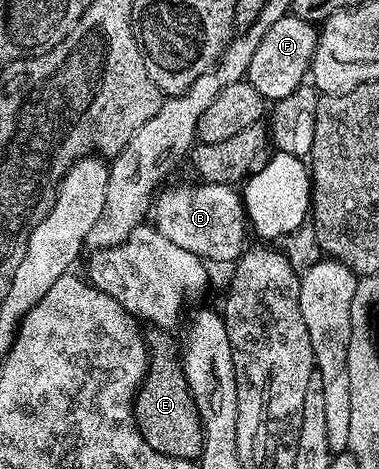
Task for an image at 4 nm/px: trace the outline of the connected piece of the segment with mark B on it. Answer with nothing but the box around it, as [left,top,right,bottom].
[153,184,249,262]

